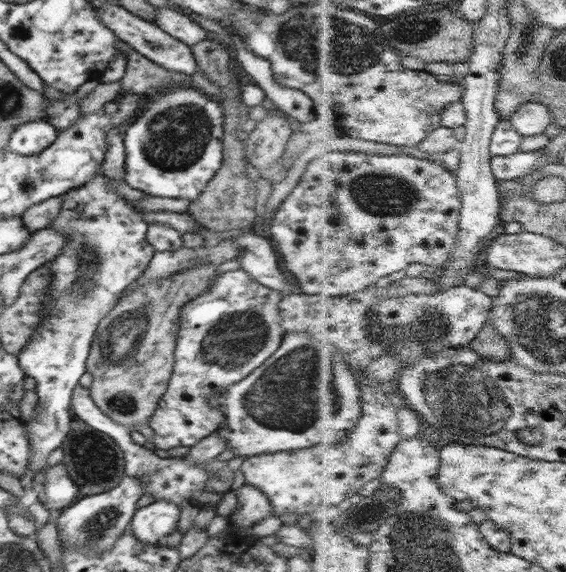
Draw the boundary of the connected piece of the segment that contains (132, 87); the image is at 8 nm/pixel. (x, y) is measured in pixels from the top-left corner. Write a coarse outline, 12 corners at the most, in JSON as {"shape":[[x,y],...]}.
{"shape":[[118,40],[128,54],[119,93],[146,93],[167,86],[192,85],[184,72],[140,55]]}

